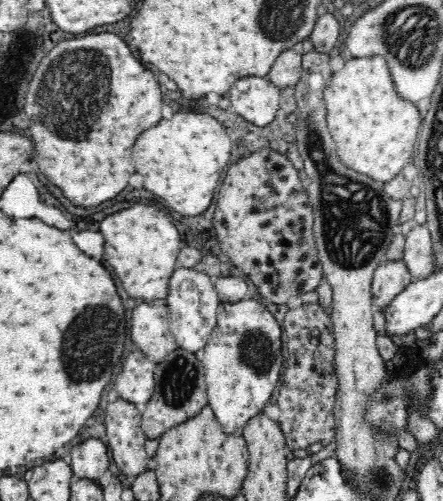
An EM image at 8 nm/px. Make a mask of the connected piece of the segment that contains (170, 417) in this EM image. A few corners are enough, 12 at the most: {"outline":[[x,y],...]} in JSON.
{"outline":[[172,350],[155,368],[141,408],[148,439],[208,405],[205,370]]}

